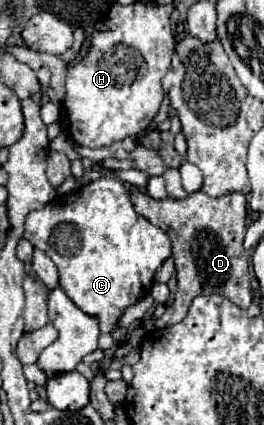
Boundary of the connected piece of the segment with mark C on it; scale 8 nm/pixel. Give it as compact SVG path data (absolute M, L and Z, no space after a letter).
M115 177L91 181L69 195L55 197L43 209L31 211L25 221L23 237L53 259L59 269L61 289L81 311L99 319L101 333L111 333L123 311L149 293L157 267L171 257L171 241L167 233L135 211L131 203L131 187Z

